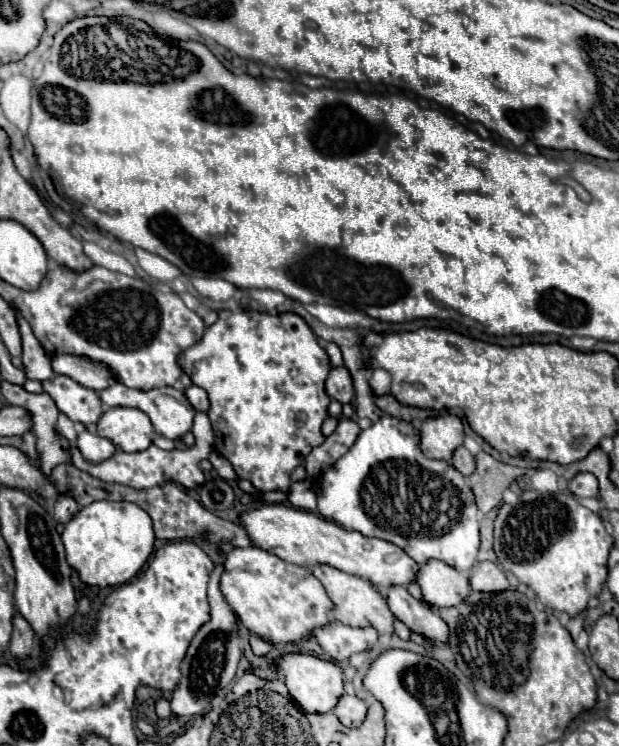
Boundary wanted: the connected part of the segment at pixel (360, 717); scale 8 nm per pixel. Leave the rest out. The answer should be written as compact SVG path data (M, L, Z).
M344 694L338 702L338 706L334 708L338 720L344 726L362 726L364 718L366 718L366 710L368 710L368 706L360 698L350 696L350 694Z

